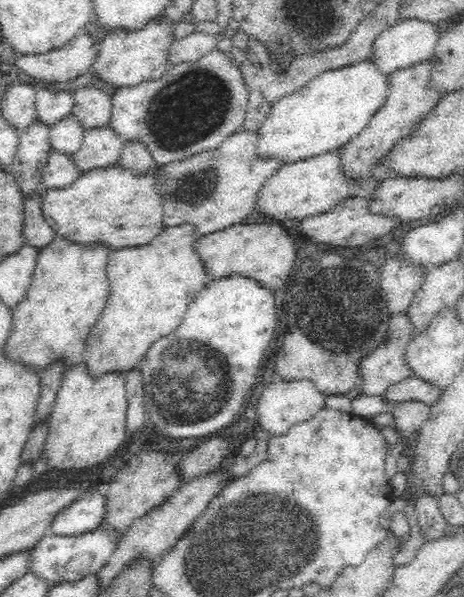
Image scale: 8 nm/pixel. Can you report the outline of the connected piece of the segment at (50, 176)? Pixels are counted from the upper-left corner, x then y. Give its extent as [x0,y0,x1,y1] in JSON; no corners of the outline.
[41,150,79,189]

